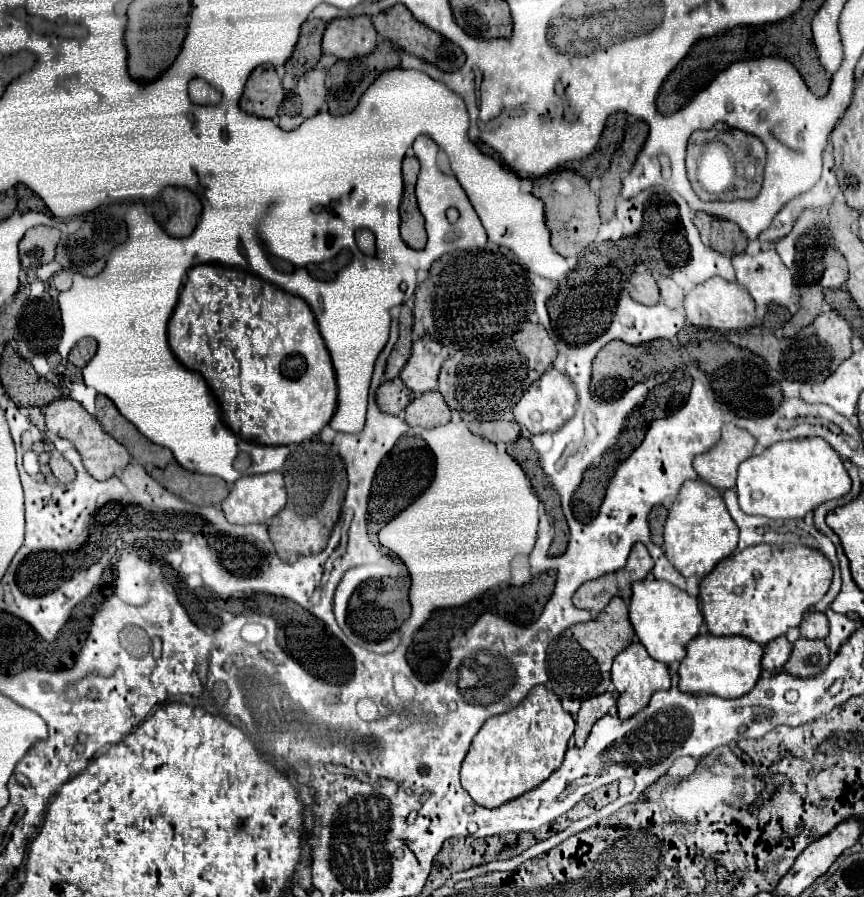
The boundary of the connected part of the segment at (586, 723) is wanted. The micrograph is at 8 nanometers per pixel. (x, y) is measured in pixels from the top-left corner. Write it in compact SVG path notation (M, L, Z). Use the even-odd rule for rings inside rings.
M604 693L592 699L586 699L578 711L576 717L576 731L574 731L574 739L576 739L576 747L582 747L592 725L596 723L596 719L604 717L612 707L616 705L616 693Z

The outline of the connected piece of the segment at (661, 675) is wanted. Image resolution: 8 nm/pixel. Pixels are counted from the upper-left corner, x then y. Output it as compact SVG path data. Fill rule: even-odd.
M634 641L634 643L630 643L614 659L614 665L612 665L612 683L614 683L616 691L620 693L620 697L618 697L618 715L622 719L630 719L632 715L636 715L638 711L642 711L648 705L650 697L656 691L662 691L662 689L668 689L670 687L668 665L652 659L648 655L648 651L644 649L644 645L640 645L638 641Z

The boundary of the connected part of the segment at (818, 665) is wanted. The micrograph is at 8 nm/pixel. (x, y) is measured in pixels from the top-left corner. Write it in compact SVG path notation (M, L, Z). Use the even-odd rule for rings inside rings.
M798 639L792 647L790 661L786 663L786 671L798 677L814 677L826 669L830 661L830 651L824 641L808 641Z

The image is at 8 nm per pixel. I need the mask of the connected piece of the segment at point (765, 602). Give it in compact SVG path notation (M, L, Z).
M754 545L752 549L738 551L728 559L720 561L710 575L700 583L700 605L704 621L712 635L740 635L748 637L760 645L770 643L776 637L788 633L790 627L798 627L804 613L816 605L832 583L832 563L818 551L808 545Z

